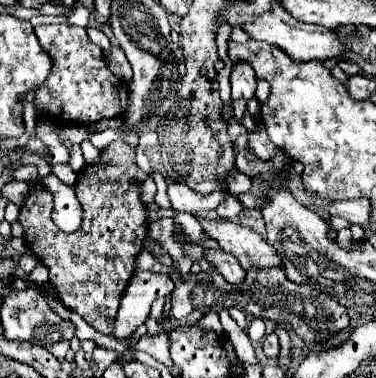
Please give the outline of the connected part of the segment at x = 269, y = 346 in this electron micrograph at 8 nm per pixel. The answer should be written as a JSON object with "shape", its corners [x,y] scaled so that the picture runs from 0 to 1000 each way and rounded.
{"shape":[[[729,881],[707,886],[707,897],[697,907],[697,929],[707,944],[734,944],[745,934],[745,907],[739,907],[739,892]]]}

